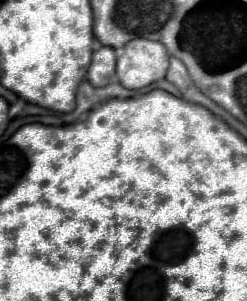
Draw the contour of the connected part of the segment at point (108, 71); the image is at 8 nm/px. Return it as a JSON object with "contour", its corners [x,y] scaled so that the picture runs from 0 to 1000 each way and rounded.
{"contour":[[[401,156],[393,169],[377,169],[352,269],[385,289],[417,289],[449,276],[457,256],[466,256],[466,169],[449,156]]]}

